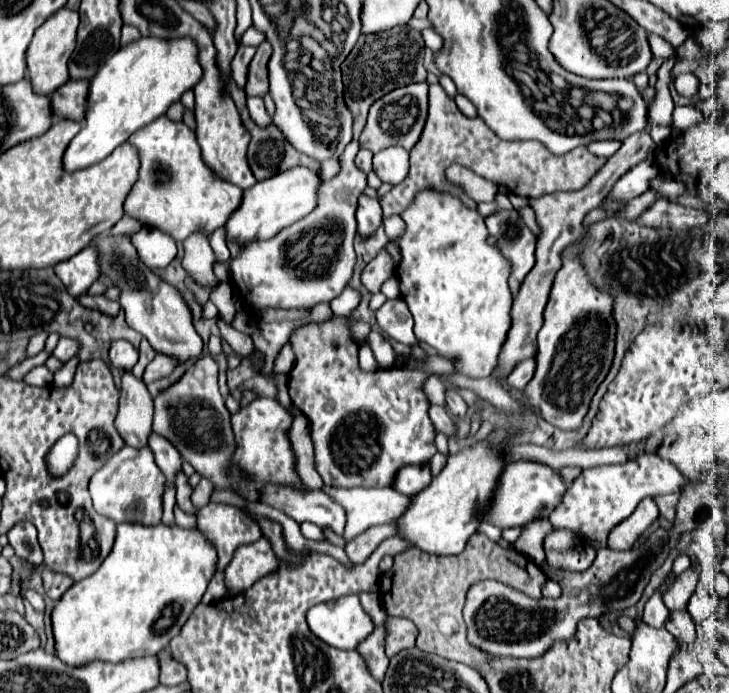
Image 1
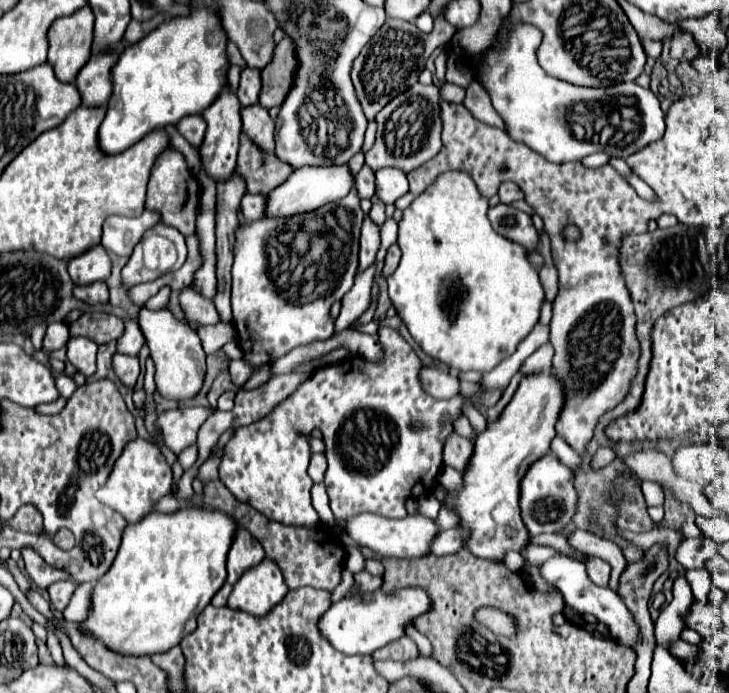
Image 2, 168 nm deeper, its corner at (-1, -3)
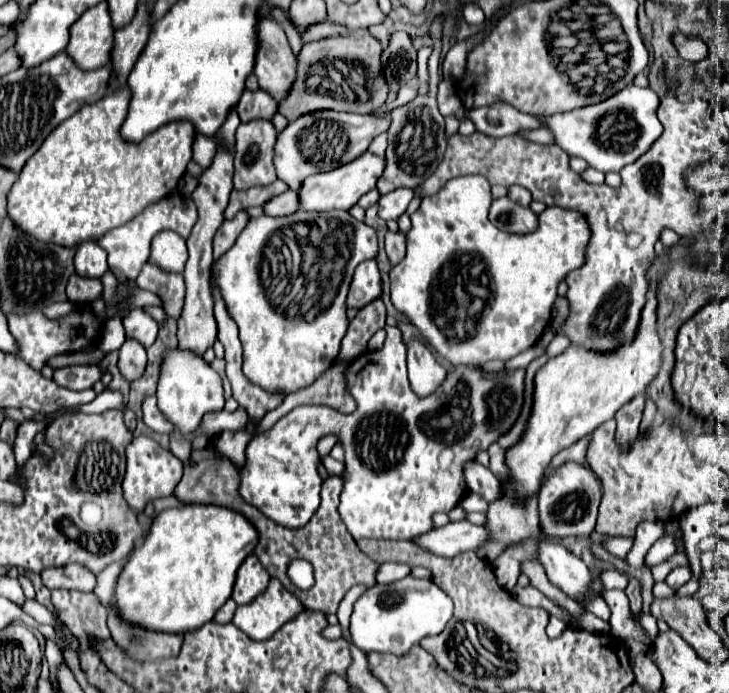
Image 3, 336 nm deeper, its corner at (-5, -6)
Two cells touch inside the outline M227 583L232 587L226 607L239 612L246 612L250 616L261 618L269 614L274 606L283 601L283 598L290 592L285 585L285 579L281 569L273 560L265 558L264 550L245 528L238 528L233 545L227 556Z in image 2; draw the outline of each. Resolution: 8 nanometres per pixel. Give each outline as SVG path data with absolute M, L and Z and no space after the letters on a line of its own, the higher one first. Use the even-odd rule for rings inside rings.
M238 528L227 556L227 583L233 587L250 568L265 558L264 550L245 528Z
M264 558L232 587L226 607L261 618L282 602L289 592L281 569L273 560Z

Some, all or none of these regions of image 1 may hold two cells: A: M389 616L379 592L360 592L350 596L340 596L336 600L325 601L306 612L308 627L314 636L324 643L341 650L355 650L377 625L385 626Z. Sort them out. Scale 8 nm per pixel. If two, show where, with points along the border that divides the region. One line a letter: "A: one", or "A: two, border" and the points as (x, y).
A: two, border (357, 594), (361, 607), (373, 622), (374, 627)

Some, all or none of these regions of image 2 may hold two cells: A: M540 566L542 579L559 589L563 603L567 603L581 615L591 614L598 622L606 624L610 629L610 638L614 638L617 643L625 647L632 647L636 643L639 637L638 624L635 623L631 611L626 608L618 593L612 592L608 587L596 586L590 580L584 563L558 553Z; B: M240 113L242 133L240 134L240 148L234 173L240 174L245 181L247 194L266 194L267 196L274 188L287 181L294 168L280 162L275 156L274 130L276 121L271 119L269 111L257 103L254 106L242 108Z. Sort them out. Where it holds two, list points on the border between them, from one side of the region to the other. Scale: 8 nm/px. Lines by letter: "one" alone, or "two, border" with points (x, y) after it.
A: one
B: two, border (242, 133), (263, 151), (273, 153)

